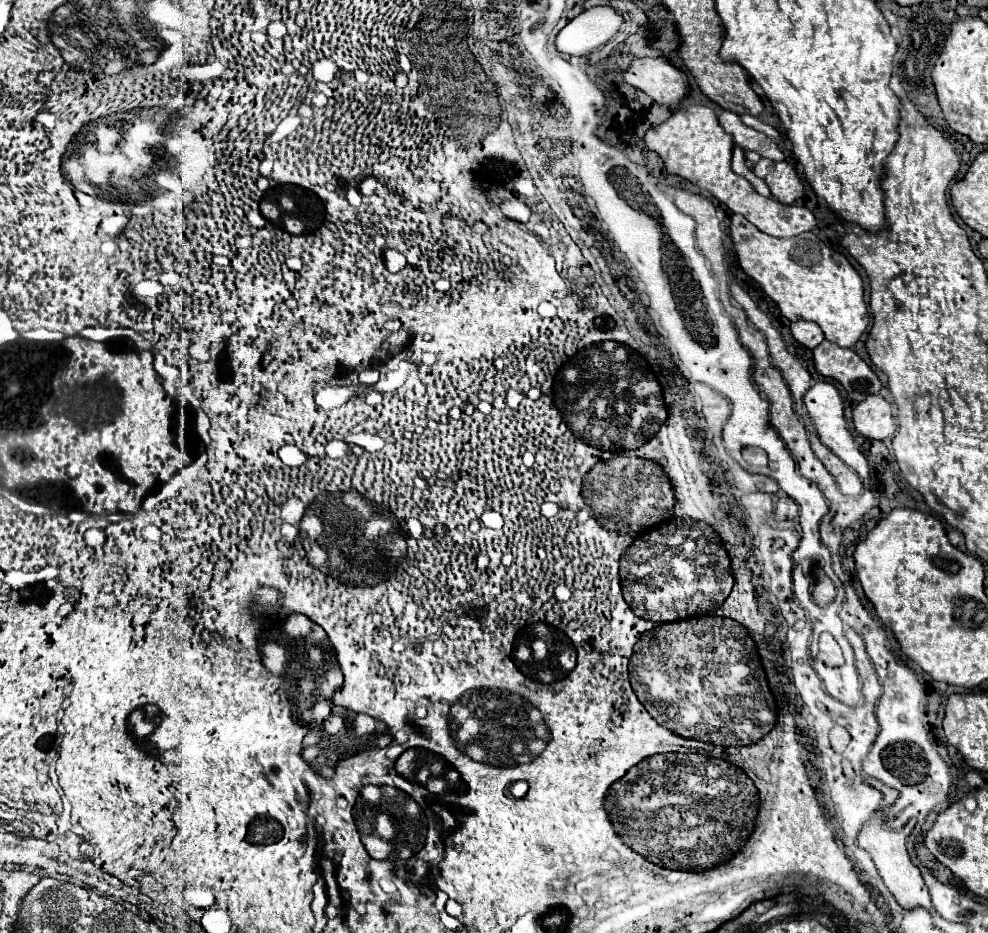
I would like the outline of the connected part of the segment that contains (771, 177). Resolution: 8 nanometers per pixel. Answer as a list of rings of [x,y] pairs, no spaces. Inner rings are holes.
[[[761,158],[755,166],[753,172],[765,180],[765,184],[771,190],[771,196],[783,204],[793,204],[803,196],[803,184],[801,178],[797,176],[795,168],[787,162],[773,162]]]

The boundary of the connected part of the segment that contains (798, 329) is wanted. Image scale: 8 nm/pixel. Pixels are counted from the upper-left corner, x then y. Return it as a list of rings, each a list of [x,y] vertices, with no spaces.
[[[799,320],[799,322],[793,322],[789,328],[791,328],[793,338],[799,344],[803,344],[805,348],[817,348],[823,342],[823,338],[825,338],[823,332],[821,332],[821,328],[815,322]]]

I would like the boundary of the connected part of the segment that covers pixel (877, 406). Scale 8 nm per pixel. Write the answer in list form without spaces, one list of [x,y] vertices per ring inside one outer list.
[[[867,396],[853,410],[853,422],[861,436],[873,440],[885,440],[895,432],[895,418],[891,404],[883,396]]]

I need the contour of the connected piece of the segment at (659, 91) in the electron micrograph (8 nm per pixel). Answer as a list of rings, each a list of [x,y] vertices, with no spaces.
[[[637,58],[623,74],[623,80],[639,88],[659,104],[675,106],[687,92],[683,74],[663,58]]]

